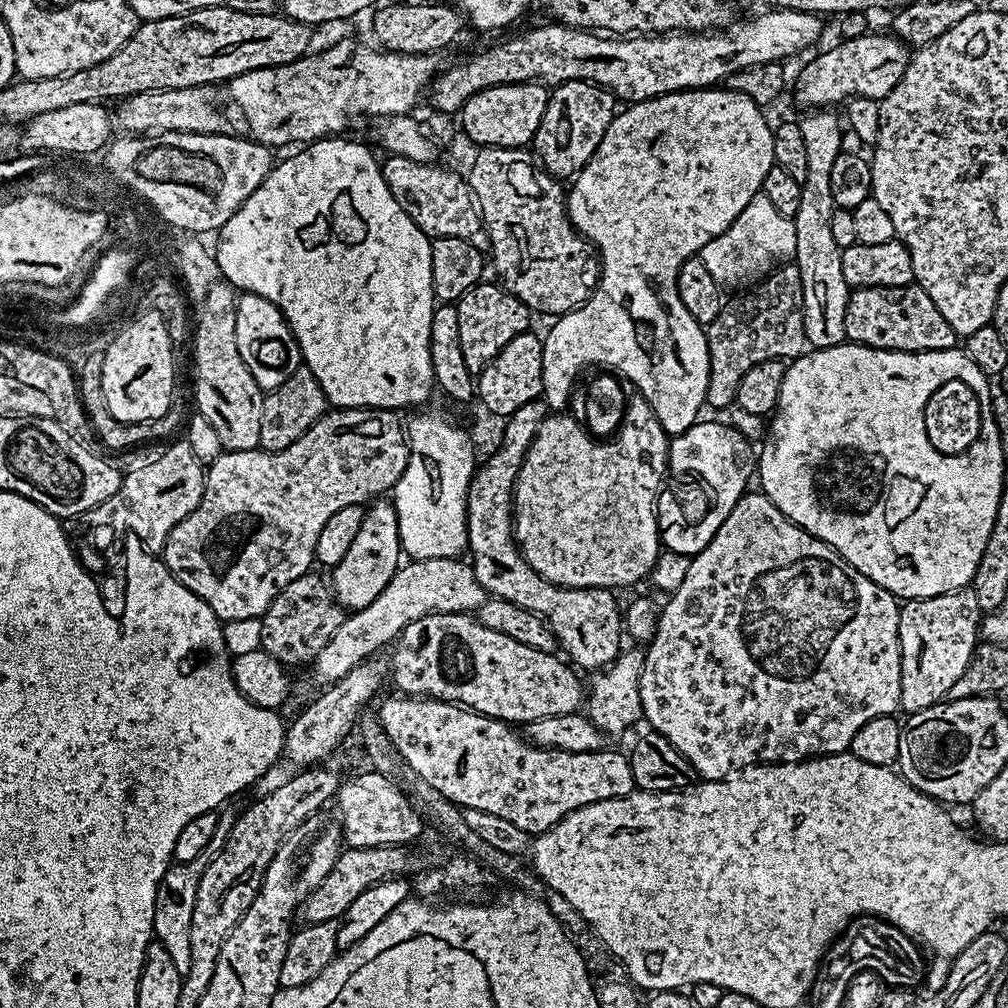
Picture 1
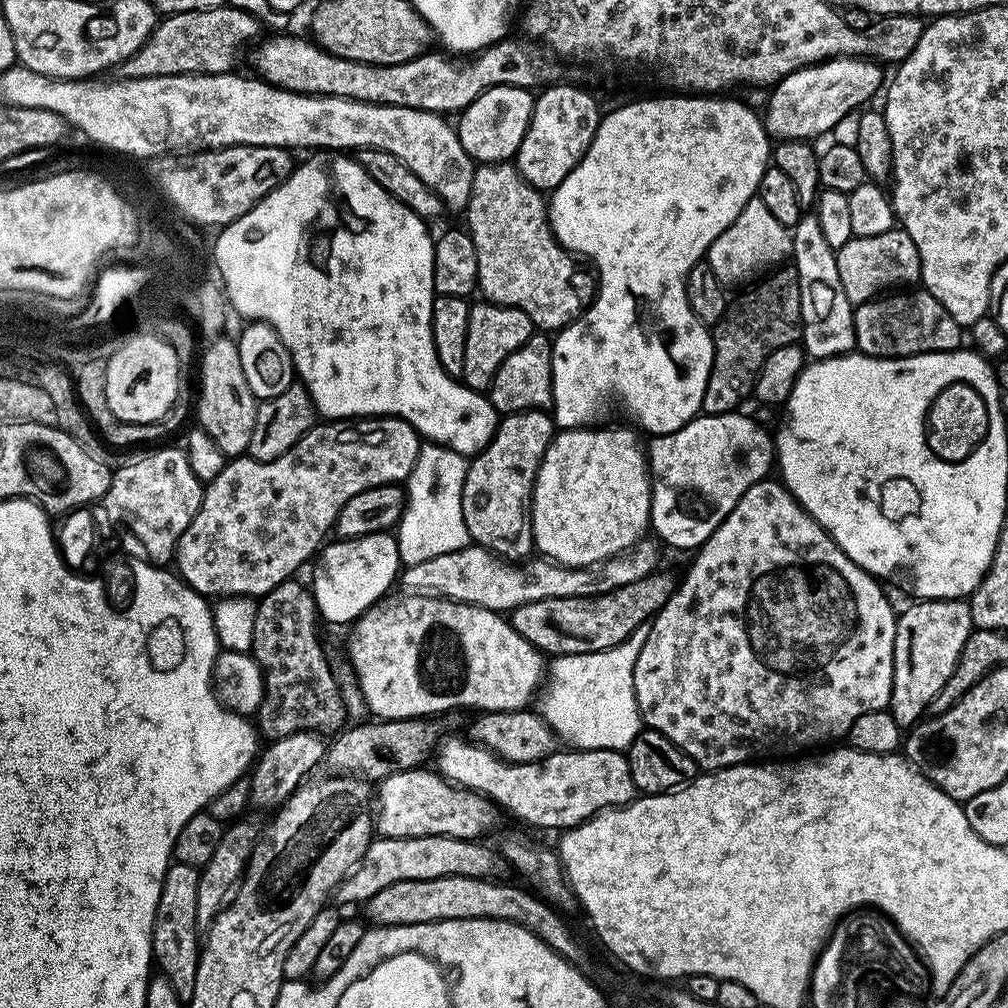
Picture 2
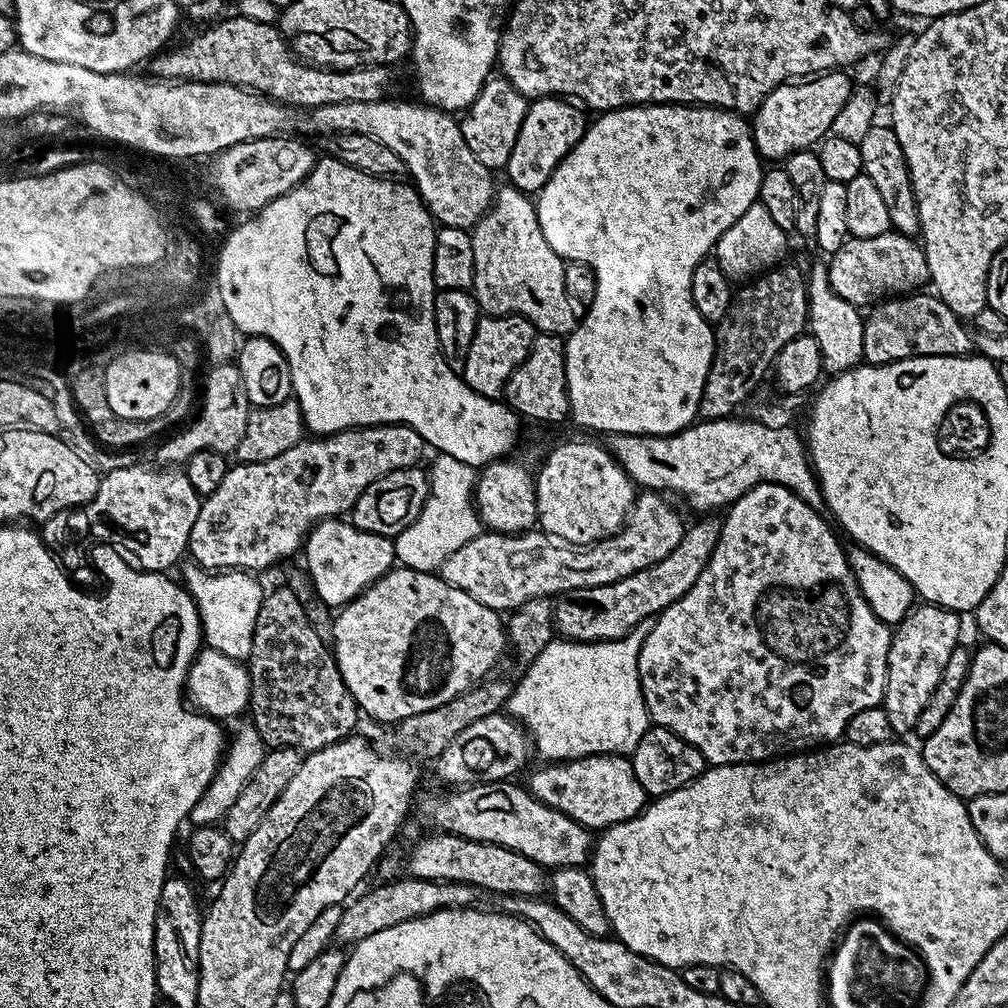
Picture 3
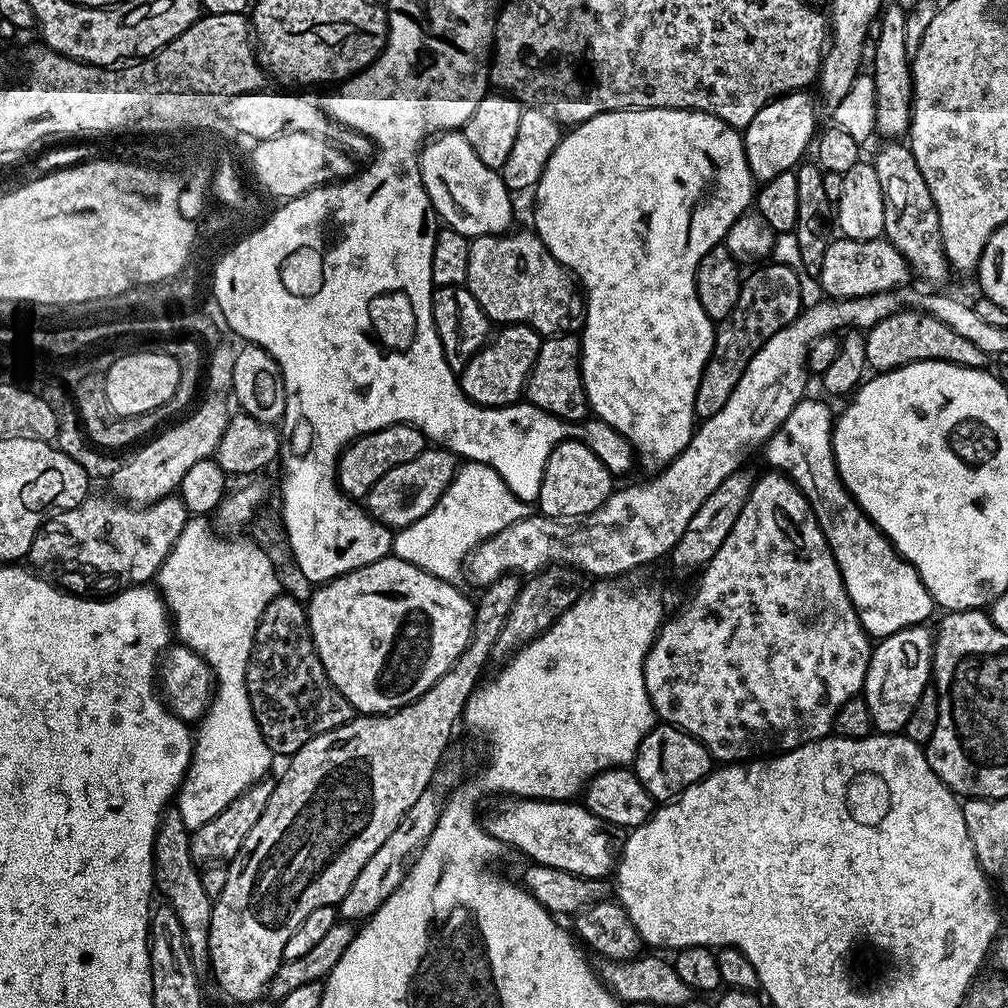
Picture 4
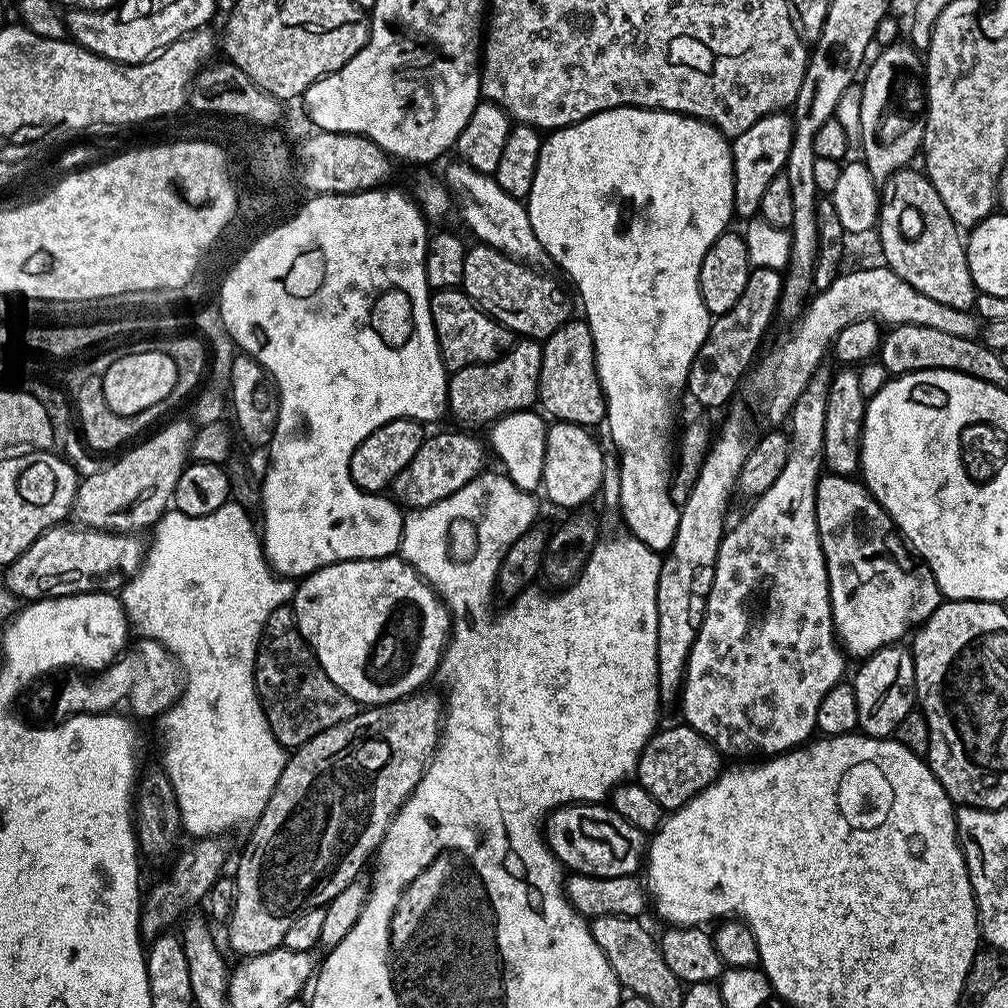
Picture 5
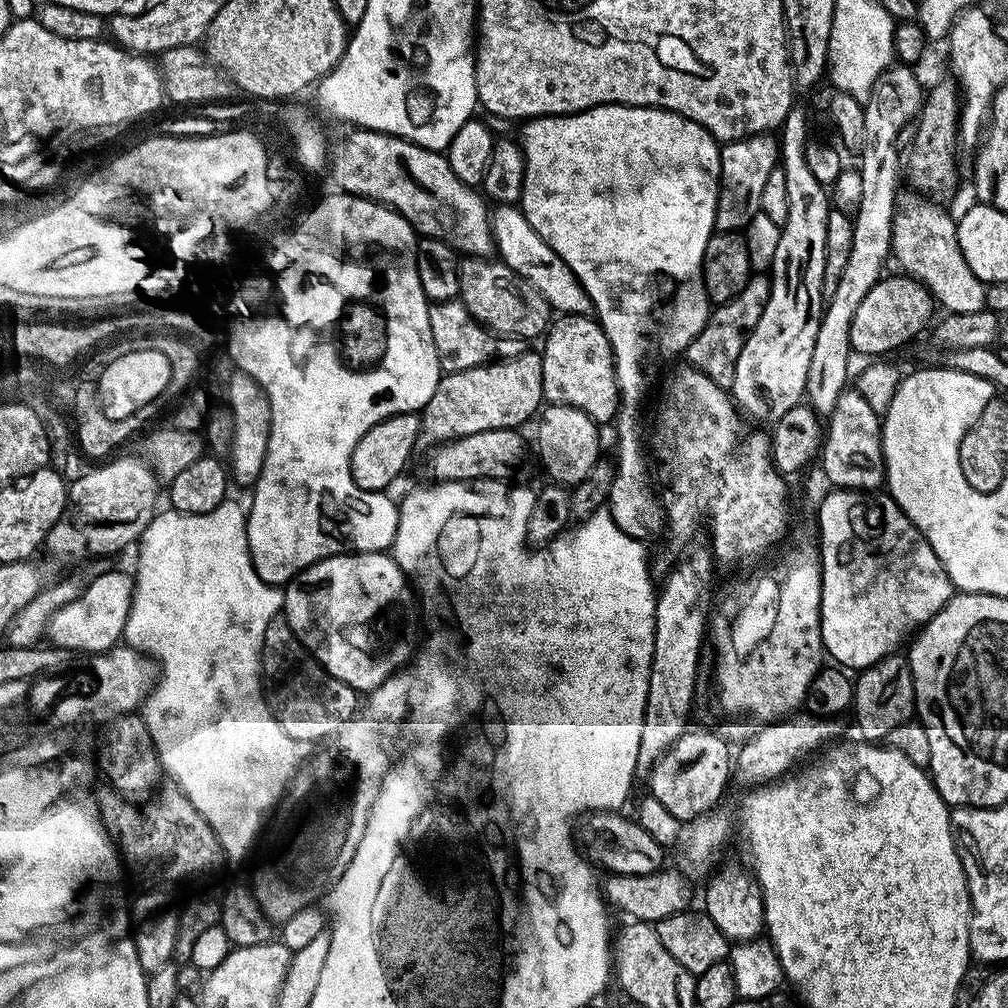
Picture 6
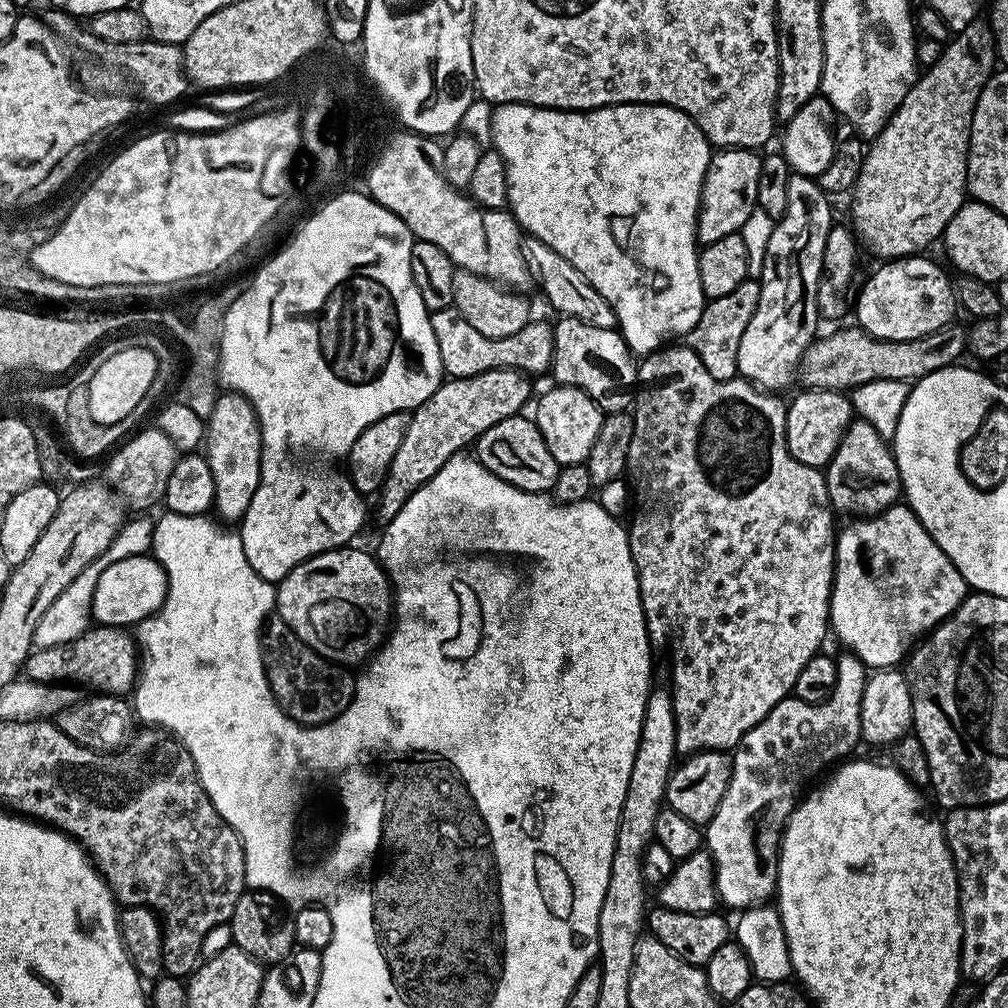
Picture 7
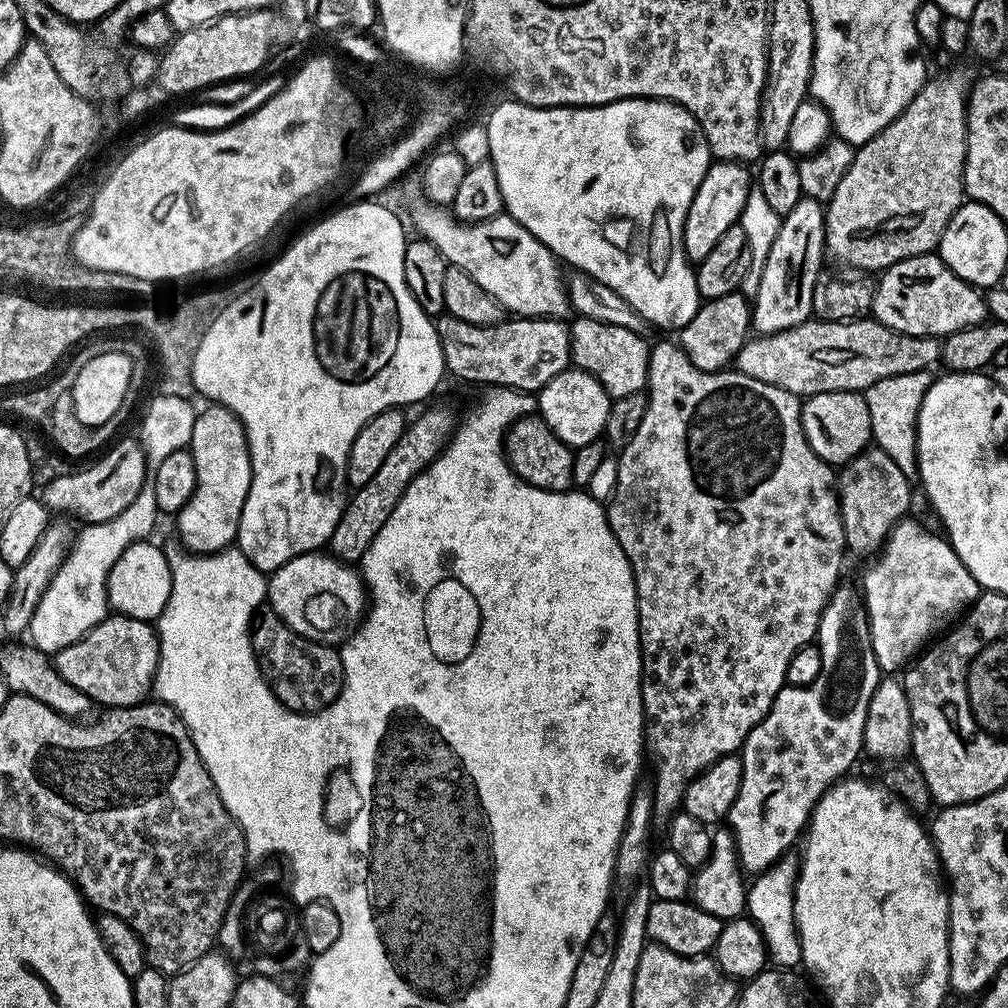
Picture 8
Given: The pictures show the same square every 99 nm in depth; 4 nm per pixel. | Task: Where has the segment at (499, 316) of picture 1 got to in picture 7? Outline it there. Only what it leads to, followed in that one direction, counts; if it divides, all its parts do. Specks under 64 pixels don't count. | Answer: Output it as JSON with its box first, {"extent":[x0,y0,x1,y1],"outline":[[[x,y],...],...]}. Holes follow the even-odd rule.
{"extent":[378,368,533,521],"outline":[[[495,368],[477,376],[445,379],[434,394],[430,394],[430,398],[411,413],[406,438],[402,438],[402,446],[398,446],[394,462],[390,462],[390,470],[378,493],[381,521],[392,520],[404,503],[422,485],[430,482],[430,478],[434,478],[452,456],[461,455],[467,444],[468,447],[475,445],[477,438],[490,430],[490,426],[498,426],[498,422],[506,418],[521,415],[528,399],[529,404],[533,399],[532,384],[528,380],[531,379],[515,368]]]}

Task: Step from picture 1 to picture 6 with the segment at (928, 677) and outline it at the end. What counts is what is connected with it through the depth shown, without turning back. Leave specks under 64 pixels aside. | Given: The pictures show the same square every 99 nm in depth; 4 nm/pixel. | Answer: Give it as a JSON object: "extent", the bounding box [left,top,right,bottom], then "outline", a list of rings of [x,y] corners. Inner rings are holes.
{"extent":[854,655,915,742],"outline":[[[903,655],[883,656],[877,664],[863,669],[854,680],[854,713],[856,728],[864,735],[861,737],[868,742],[883,741],[894,726],[913,715],[915,698],[912,671]]]}

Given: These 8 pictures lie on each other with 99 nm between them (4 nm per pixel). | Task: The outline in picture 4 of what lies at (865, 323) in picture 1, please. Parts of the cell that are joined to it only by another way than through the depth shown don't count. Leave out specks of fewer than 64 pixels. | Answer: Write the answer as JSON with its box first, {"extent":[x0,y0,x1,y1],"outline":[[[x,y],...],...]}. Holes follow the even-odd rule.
{"extent":[864,308,986,374],"outline":[[[905,308],[890,314],[890,318],[882,318],[882,322],[867,329],[864,345],[868,368],[876,374],[927,360],[946,362],[949,366],[957,364],[963,368],[984,368],[986,364],[986,353],[978,350],[974,342],[961,338],[954,330],[950,330],[950,326],[938,322],[938,318],[927,316],[915,308]]]}

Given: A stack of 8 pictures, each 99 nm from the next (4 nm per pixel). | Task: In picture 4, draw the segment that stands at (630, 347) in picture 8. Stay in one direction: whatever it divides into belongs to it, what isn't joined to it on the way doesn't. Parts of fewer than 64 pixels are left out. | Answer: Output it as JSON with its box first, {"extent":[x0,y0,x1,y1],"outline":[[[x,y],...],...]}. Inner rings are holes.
{"extent":[526,334,589,422],"outline":[[[557,334],[545,339],[540,353],[528,374],[526,400],[565,422],[580,420],[589,415],[588,395],[584,392],[584,376],[580,373],[580,340],[572,334]]]}

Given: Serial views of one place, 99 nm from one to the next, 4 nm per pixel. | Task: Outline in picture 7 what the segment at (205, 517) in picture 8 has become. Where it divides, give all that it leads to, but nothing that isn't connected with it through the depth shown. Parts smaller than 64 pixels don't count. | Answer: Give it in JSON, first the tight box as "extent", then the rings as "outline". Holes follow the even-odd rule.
{"extent":[206,390,262,522],"outline":[[[224,390],[217,395],[214,410],[206,418],[206,448],[207,444],[210,474],[214,474],[212,498],[214,512],[215,508],[217,512],[215,515],[221,521],[239,522],[250,506],[250,498],[254,498],[254,490],[258,490],[262,454],[260,423],[254,406],[244,397],[244,393]]]}

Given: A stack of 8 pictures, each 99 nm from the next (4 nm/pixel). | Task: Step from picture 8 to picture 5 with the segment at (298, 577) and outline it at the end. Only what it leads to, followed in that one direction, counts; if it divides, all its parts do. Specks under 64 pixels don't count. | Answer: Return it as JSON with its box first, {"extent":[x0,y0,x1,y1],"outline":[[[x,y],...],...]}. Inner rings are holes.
{"extent":[290,554,453,706],"outline":[[[396,554],[383,556],[377,560],[347,560],[346,562],[338,562],[325,568],[319,568],[316,572],[303,577],[296,584],[296,593],[292,595],[290,607],[292,613],[296,615],[296,625],[302,634],[302,638],[312,648],[312,653],[318,658],[322,670],[326,670],[330,682],[334,682],[334,686],[338,686],[343,692],[350,694],[350,698],[354,698],[357,705],[360,706],[392,704],[396,700],[403,700],[405,696],[419,693],[423,689],[420,687],[431,676],[433,679],[437,675],[440,667],[440,657],[444,654],[444,647],[448,645],[453,621],[452,617],[448,615],[448,607],[437,596],[436,591],[432,589],[432,585],[423,580],[407,560]]]}

